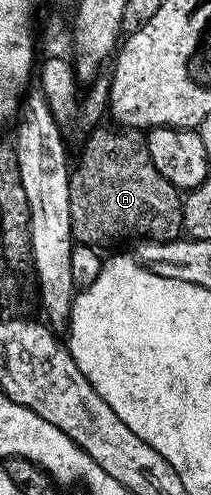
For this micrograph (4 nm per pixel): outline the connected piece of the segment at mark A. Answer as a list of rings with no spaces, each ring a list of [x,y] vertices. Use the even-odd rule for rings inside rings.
[[[99,125],[85,135],[87,138],[82,146],[82,159],[79,160],[78,167],[75,165],[70,171],[69,207],[73,241],[95,248],[101,247],[101,242],[114,242],[117,238],[173,242],[183,233],[183,195],[175,186],[168,184],[168,180],[160,176],[156,164],[152,164],[152,156],[148,156],[148,144],[143,131],[106,125]]]

